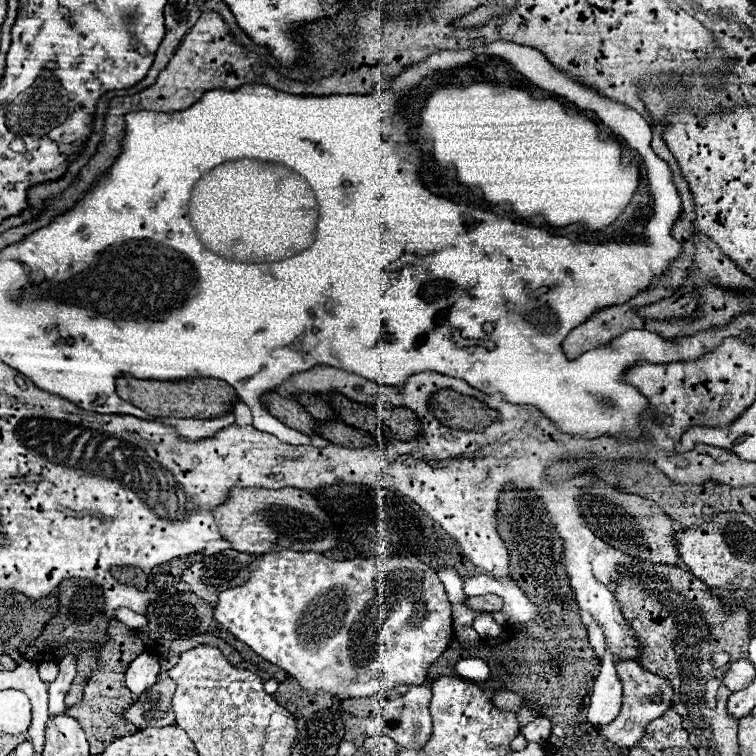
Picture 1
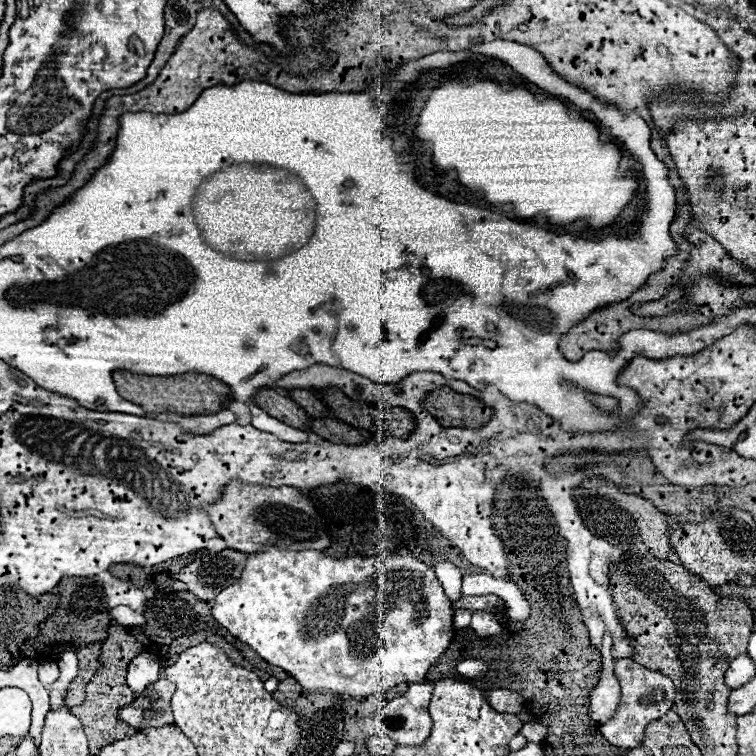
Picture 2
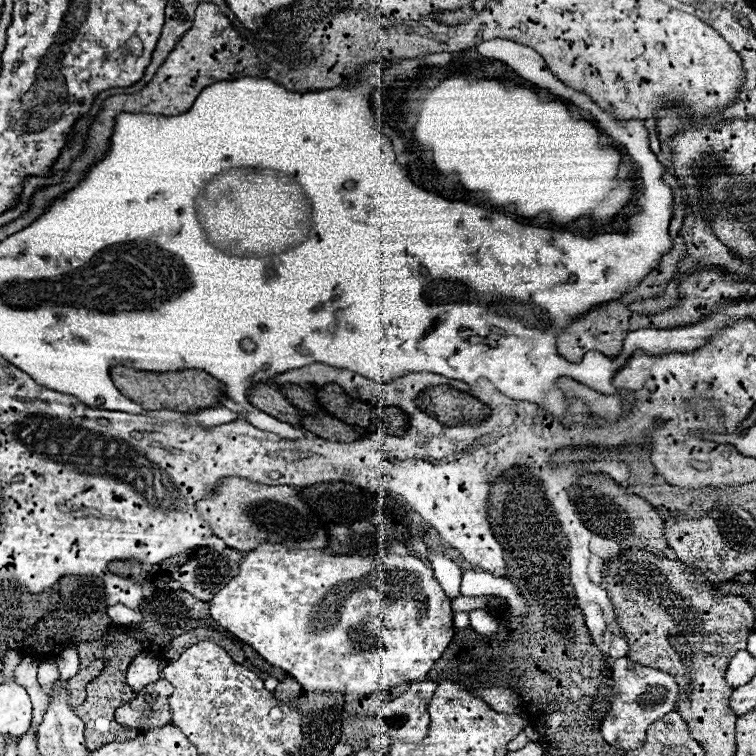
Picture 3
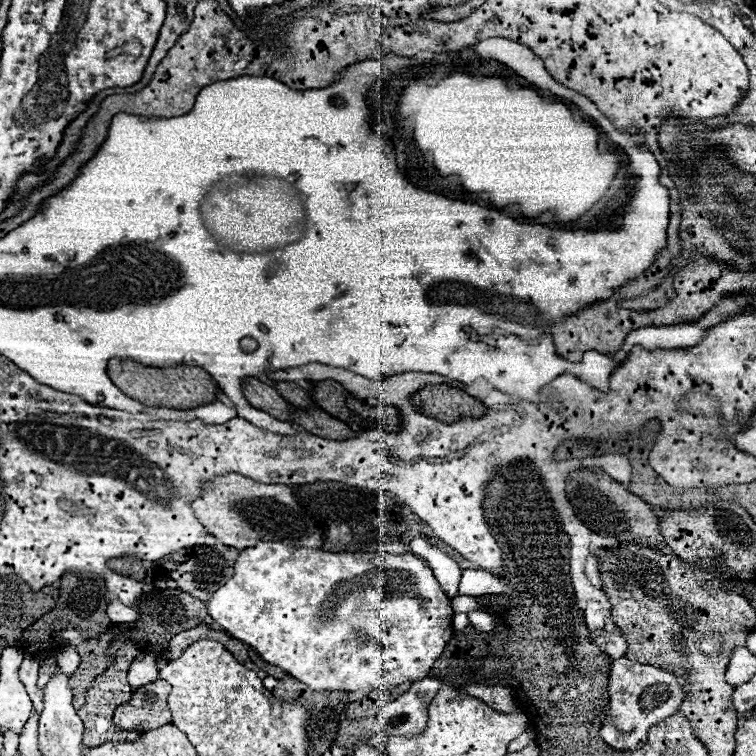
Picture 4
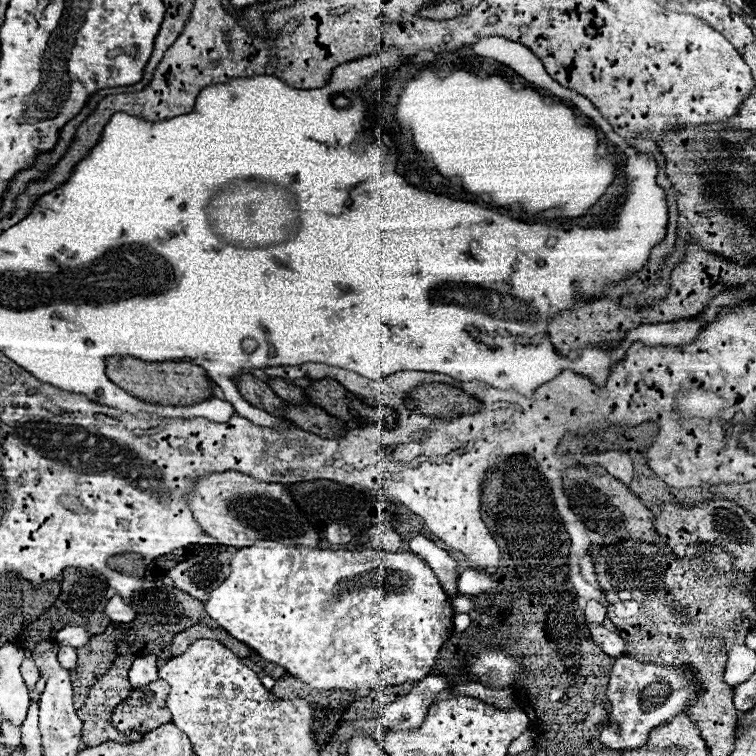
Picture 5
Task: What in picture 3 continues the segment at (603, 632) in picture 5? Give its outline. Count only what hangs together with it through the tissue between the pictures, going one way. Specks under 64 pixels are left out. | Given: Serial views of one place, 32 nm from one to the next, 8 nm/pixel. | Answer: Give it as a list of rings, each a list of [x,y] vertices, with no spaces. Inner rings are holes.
[[[612,636],[612,644],[610,644],[610,656],[612,656],[612,658],[624,658],[624,656],[628,656],[628,652],[630,652],[630,648],[628,648],[626,638]]]

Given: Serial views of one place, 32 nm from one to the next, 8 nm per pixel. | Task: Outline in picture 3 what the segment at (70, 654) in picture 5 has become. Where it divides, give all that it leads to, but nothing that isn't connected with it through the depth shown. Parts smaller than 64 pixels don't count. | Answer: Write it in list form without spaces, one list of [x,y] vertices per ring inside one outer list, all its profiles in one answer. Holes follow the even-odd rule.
[[[66,648],[66,650],[58,656],[56,664],[58,664],[58,668],[60,668],[60,680],[62,680],[62,682],[68,682],[70,678],[74,678],[76,672],[78,672],[78,654],[76,654],[76,650],[74,650],[74,648]]]

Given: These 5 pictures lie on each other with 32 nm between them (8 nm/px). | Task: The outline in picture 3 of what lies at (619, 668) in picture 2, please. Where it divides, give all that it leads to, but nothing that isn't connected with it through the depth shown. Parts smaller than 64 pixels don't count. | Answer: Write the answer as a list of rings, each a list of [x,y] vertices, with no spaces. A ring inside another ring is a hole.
[[[618,658],[614,662],[612,678],[616,682],[616,700],[614,700],[612,712],[602,722],[600,732],[608,744],[616,748],[632,750],[642,746],[646,738],[646,728],[652,722],[656,722],[658,718],[664,718],[668,712],[676,708],[678,686],[670,674],[662,674],[660,670],[636,664],[630,658]]]

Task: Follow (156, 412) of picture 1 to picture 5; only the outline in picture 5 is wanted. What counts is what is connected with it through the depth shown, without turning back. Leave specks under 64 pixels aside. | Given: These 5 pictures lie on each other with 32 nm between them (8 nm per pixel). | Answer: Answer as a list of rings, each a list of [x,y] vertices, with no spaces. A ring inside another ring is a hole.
[[[106,358],[106,374],[108,378],[126,390],[130,396],[144,400],[148,404],[196,404],[214,396],[212,382],[208,374],[200,366],[192,366],[190,362],[164,362],[164,364],[148,364],[138,362],[136,358]]]

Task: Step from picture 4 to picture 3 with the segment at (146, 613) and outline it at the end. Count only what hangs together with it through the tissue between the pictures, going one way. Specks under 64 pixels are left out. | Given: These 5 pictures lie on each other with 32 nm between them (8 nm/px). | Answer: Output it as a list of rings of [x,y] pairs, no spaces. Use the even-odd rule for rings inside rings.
[[[184,590],[154,592],[150,598],[144,598],[144,602],[142,602],[144,622],[126,626],[126,634],[136,638],[142,644],[144,652],[162,656],[162,654],[166,654],[166,646],[178,634],[186,634],[186,630],[196,630],[196,628],[212,628],[212,618],[208,614],[208,608],[210,608],[208,602],[202,602]]]

